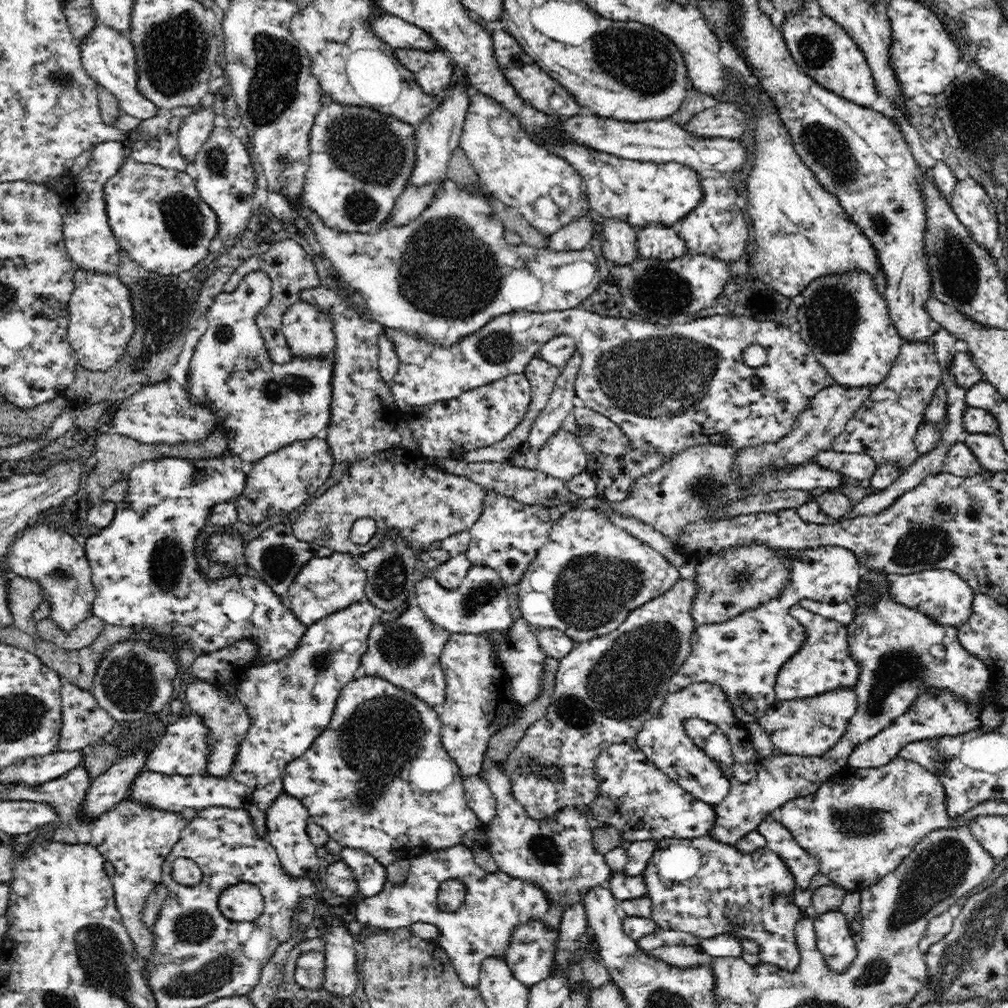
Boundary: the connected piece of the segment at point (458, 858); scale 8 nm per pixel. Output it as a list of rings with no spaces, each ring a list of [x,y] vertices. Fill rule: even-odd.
[[[460,843],[447,849],[432,851],[410,859],[410,869],[406,880],[399,885],[389,884],[383,891],[380,891],[380,894],[365,898],[361,903],[358,903],[355,920],[364,925],[365,931],[377,932],[408,928],[412,924],[418,924],[418,922],[434,924],[439,931],[438,943],[452,963],[456,976],[464,986],[476,989],[482,961],[488,957],[502,957],[504,950],[508,948],[508,940],[512,930],[530,918],[544,918],[548,908],[550,908],[552,898],[539,882],[534,883],[524,878],[516,878],[500,870],[492,874],[487,873],[475,861],[474,851],[475,848]],[[448,878],[461,878],[467,884],[464,904],[452,912],[440,910],[437,901],[441,884]]]

